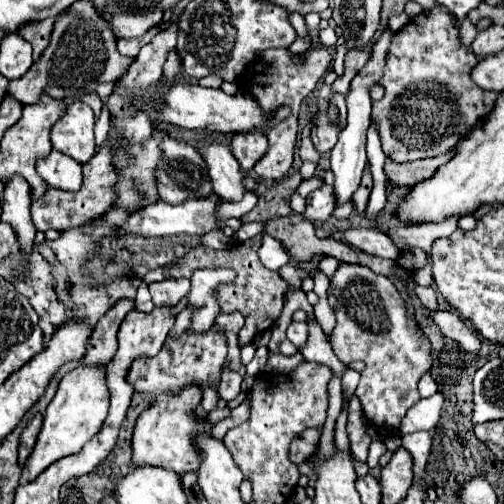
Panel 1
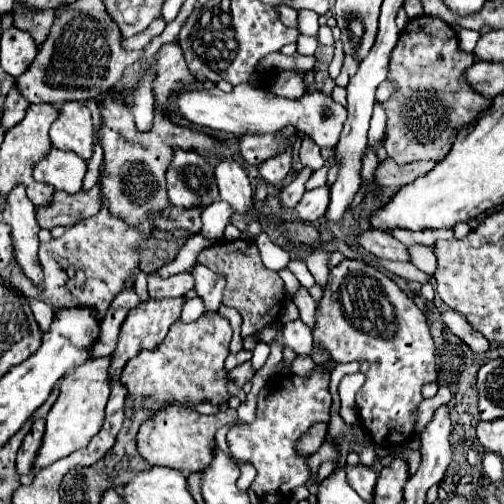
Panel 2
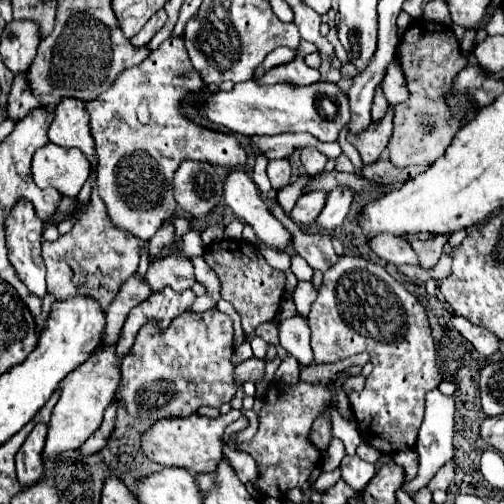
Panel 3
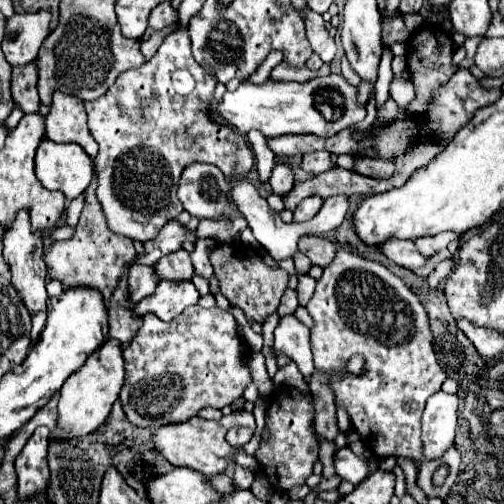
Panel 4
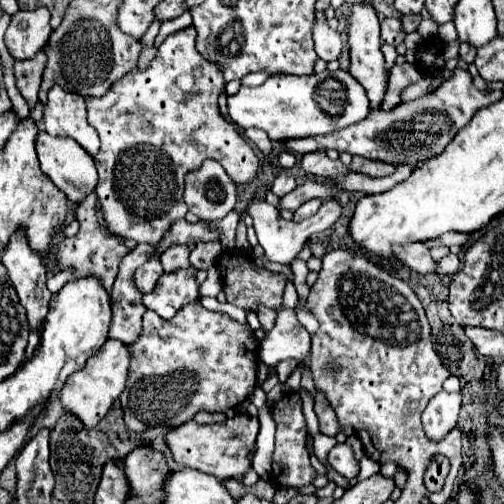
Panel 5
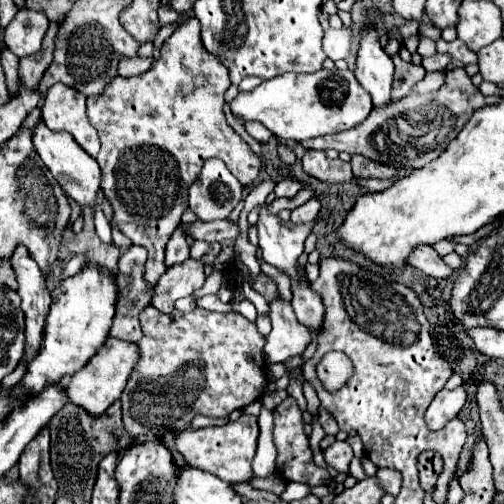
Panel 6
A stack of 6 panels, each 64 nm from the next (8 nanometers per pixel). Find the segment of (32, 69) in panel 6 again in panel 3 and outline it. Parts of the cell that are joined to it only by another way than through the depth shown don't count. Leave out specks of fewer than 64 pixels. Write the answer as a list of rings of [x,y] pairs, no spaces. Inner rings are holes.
[[[18,74],[14,78],[14,84],[12,84],[12,90],[10,90],[10,96],[8,96],[8,118],[18,122],[22,120],[30,110],[38,108],[38,100],[32,96],[30,88],[28,88],[28,82],[24,80],[24,74]]]

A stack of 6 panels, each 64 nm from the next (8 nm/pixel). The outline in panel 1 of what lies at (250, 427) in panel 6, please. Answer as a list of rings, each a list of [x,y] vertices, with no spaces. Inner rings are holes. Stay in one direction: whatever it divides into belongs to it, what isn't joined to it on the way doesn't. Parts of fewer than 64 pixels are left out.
[[[188,386],[178,394],[170,394],[164,392],[160,394],[136,420],[134,424],[134,432],[132,432],[132,462],[136,466],[158,466],[158,468],[166,468],[172,470],[176,474],[184,474],[184,472],[192,472],[200,466],[200,456],[192,444],[192,434],[194,432],[210,432],[210,428],[226,418],[230,414],[228,408],[220,410],[212,410],[208,414],[208,422],[196,422],[190,414],[190,410],[194,410],[200,402],[200,386]]]

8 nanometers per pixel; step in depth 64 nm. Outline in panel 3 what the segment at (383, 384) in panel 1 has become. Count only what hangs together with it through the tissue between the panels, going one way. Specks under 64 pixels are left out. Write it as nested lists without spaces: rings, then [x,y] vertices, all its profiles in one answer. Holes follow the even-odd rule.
[[[342,256],[324,274],[324,284],[318,292],[316,302],[312,304],[308,324],[312,330],[312,350],[316,364],[344,360],[360,352],[370,354],[370,362],[374,368],[366,378],[366,386],[362,392],[350,394],[352,412],[362,438],[380,452],[400,452],[414,448],[424,416],[424,394],[438,388],[438,384],[442,382],[440,370],[436,366],[436,348],[430,336],[426,308],[378,264],[356,256]]]

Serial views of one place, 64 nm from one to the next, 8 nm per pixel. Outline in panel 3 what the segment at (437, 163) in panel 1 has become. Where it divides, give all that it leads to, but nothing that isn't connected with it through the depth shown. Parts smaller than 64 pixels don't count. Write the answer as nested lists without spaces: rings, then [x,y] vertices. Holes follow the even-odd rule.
[[[380,158],[370,166],[362,168],[362,176],[366,180],[372,180],[376,184],[402,184],[408,178],[412,178],[408,168],[396,168],[390,160]]]

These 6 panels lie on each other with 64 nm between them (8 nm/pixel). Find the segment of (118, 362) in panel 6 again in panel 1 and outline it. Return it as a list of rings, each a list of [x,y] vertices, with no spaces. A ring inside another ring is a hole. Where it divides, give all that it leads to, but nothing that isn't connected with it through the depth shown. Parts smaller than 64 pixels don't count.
[[[78,366],[76,370],[68,372],[60,380],[54,398],[44,412],[42,432],[38,434],[36,446],[24,464],[24,468],[30,474],[28,480],[34,480],[36,476],[40,476],[56,460],[80,452],[82,446],[98,434],[106,418],[106,412],[108,412],[108,388],[106,388],[106,378],[104,378],[104,366],[100,368]]]

